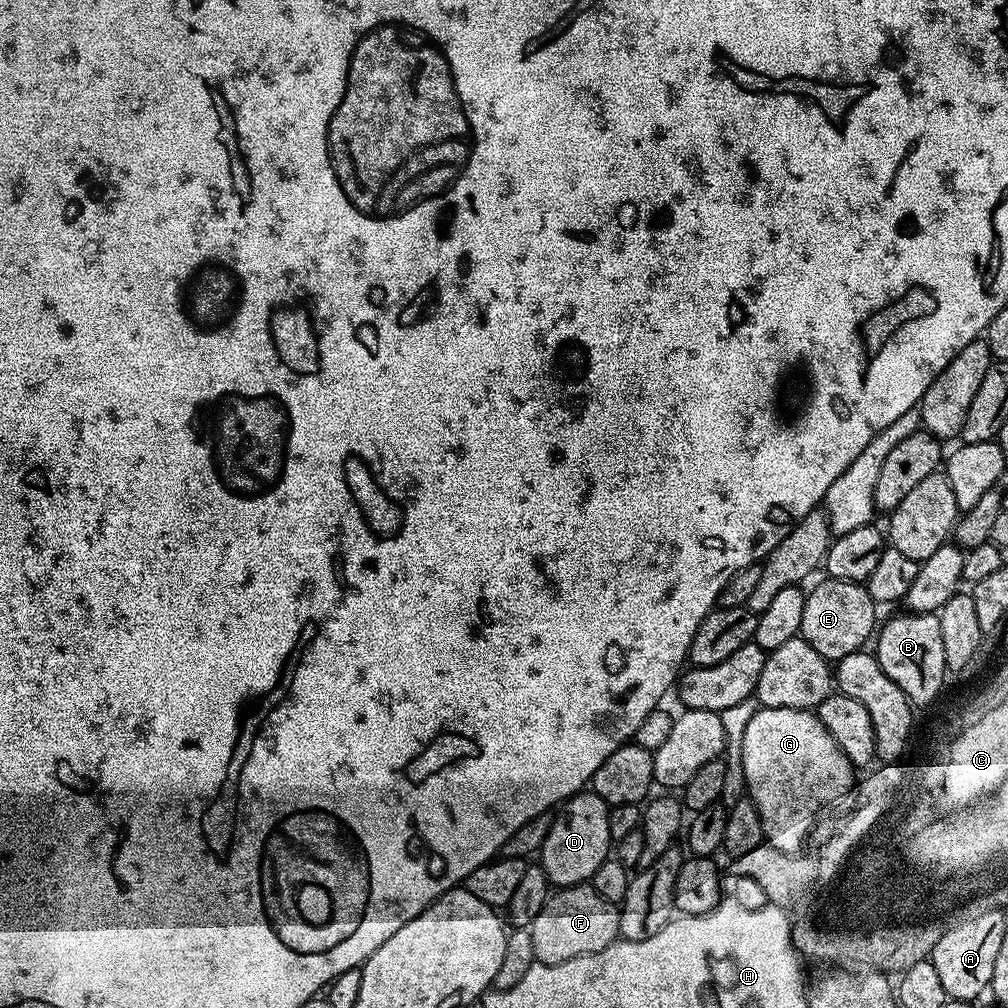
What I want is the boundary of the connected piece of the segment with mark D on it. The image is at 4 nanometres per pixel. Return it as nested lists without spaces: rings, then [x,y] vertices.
[[[581,790],[572,799],[564,801],[555,813],[556,821],[549,826],[548,833],[544,836],[544,845],[540,848],[538,860],[539,867],[543,868],[553,885],[571,886],[591,881],[598,866],[609,859],[610,845],[613,843],[608,821],[609,807],[598,793]]]

